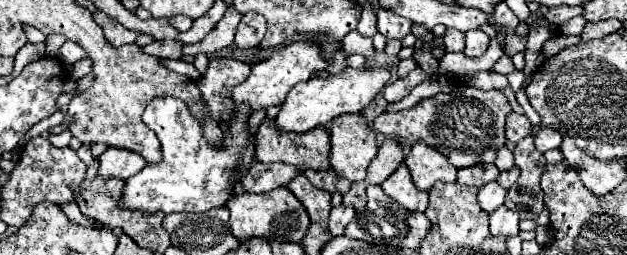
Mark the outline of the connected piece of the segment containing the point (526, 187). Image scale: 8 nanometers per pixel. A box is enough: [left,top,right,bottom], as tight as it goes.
[504,137,546,219]

